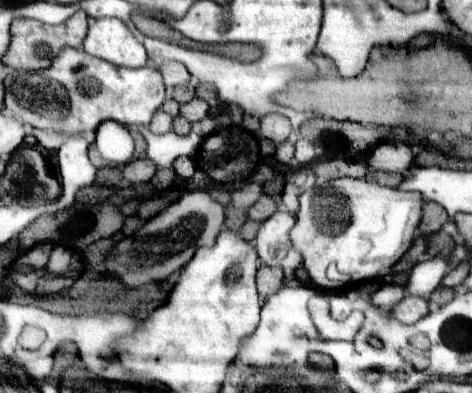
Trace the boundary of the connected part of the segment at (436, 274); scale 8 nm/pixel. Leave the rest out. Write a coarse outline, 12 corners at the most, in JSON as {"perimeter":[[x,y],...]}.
{"perimeter":[[443,258],[415,264],[407,294],[429,298],[439,288],[449,262]]}

